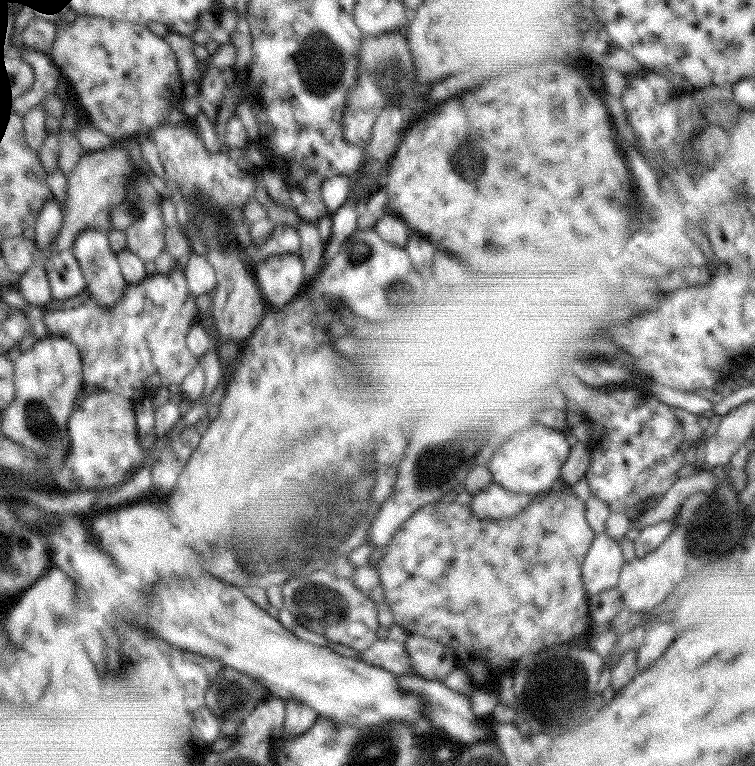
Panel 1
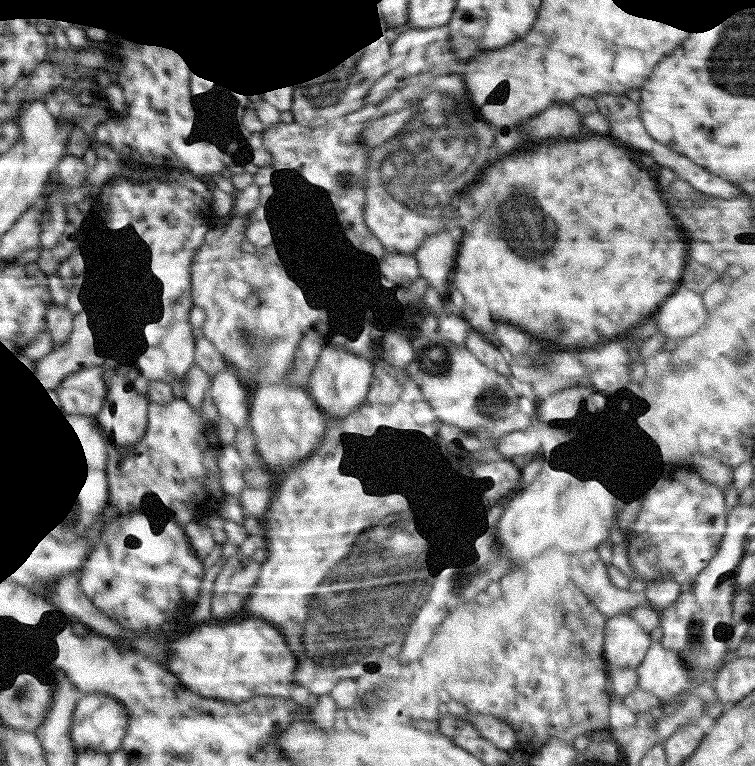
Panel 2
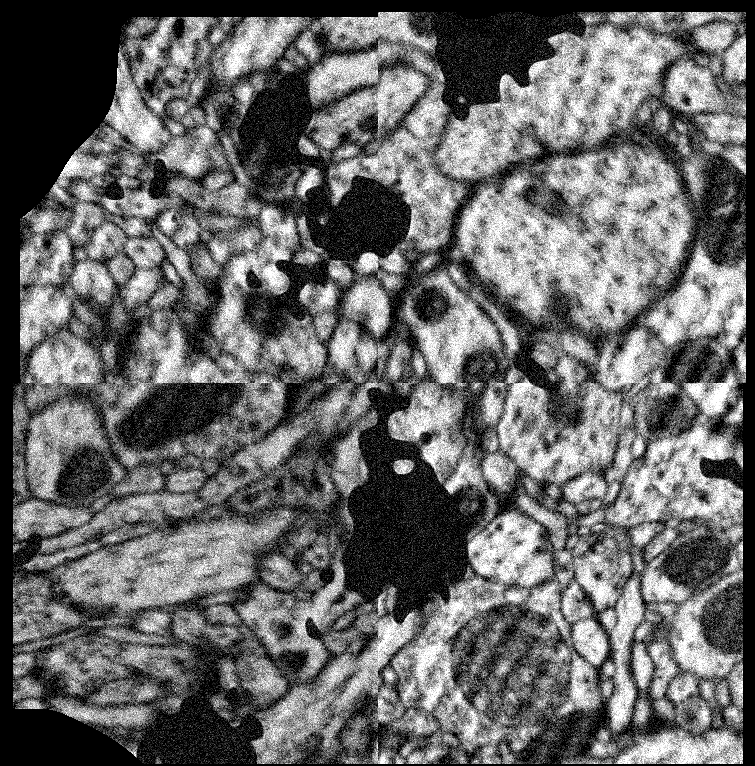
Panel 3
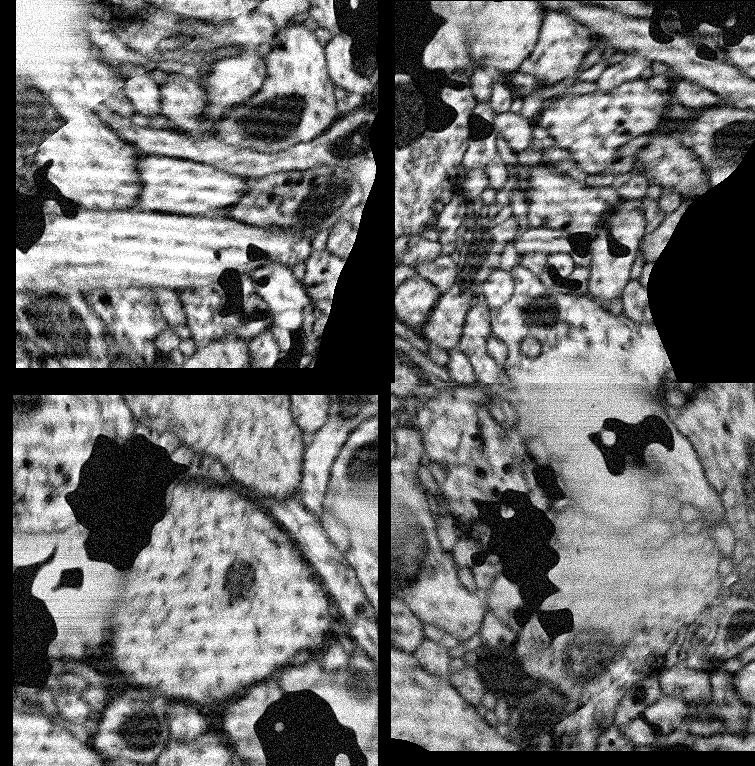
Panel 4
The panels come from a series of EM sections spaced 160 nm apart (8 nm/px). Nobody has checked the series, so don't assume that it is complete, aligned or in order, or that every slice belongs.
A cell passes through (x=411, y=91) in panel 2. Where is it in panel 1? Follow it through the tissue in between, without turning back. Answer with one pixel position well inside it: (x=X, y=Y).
(x=387, y=74)

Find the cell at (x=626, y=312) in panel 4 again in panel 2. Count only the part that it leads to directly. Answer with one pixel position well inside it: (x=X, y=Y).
(x=82, y=393)

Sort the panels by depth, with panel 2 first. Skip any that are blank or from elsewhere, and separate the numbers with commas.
2, 1, 4, 3

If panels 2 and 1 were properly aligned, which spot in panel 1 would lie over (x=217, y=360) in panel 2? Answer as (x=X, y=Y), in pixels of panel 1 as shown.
(x=178, y=248)

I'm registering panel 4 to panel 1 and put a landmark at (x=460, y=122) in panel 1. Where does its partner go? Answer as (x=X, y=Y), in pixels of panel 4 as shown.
(x=248, y=528)

